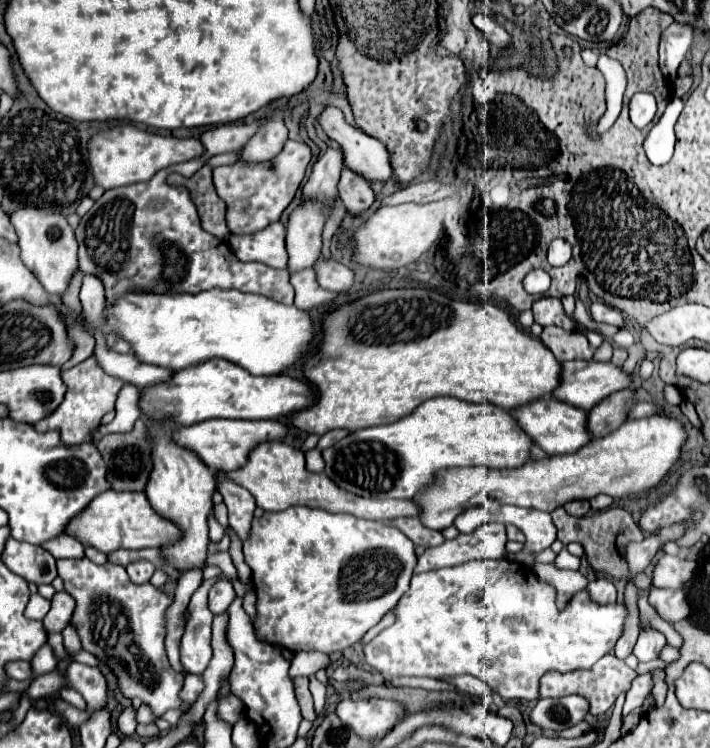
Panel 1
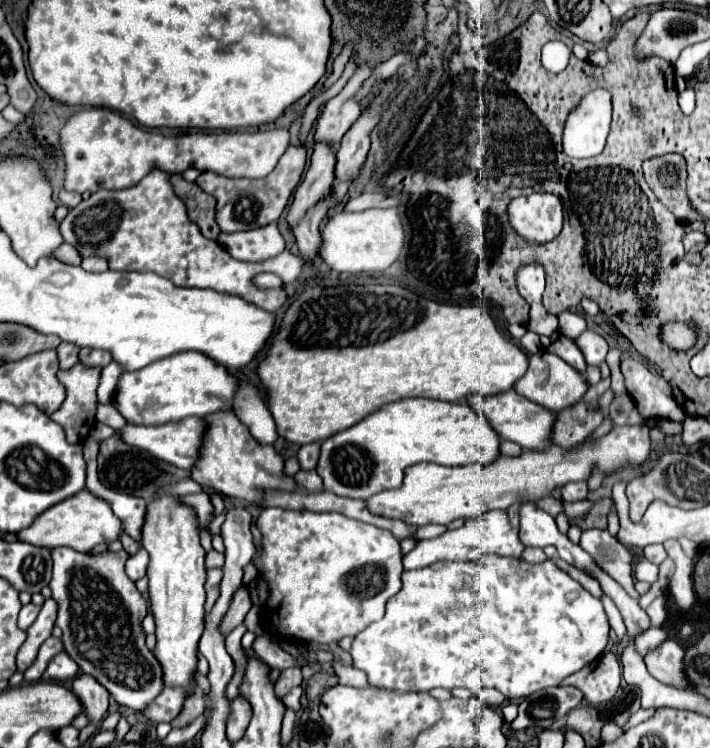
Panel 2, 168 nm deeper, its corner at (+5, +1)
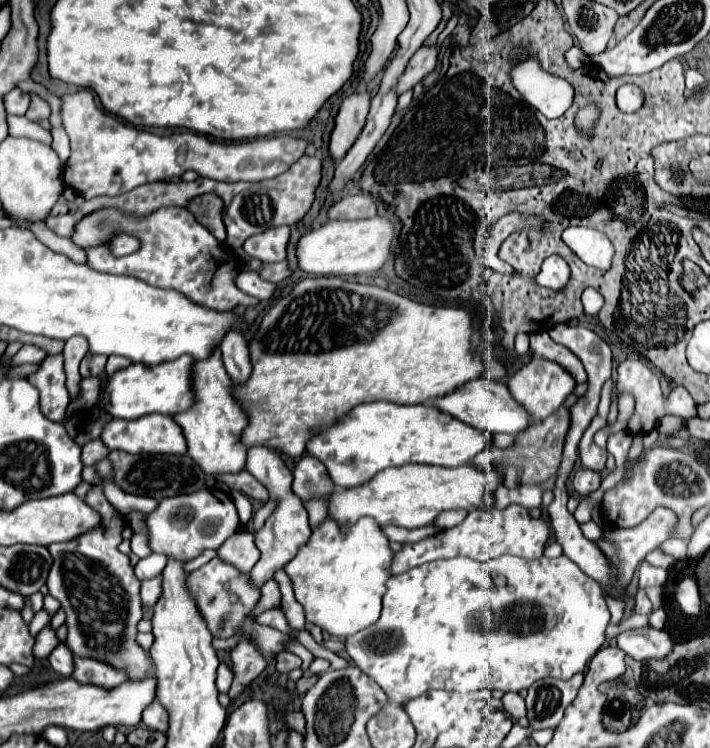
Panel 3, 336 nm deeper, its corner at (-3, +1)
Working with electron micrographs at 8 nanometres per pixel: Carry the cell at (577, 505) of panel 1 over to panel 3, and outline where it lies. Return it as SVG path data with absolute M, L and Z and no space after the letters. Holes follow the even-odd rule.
M580 468L580 470L574 474L572 484L574 484L574 488L576 488L578 494L588 496L590 492L594 492L594 490L600 486L600 474L594 472L594 470Z

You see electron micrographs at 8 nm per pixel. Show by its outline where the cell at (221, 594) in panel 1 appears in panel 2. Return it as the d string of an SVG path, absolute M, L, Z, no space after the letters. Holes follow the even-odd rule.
M210 568L208 578L206 578L206 610L210 610L216 602L216 598L218 598L220 580L222 580L222 570L220 568Z

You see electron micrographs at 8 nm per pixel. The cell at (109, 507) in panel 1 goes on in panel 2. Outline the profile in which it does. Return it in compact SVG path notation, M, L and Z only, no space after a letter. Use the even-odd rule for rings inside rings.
M82 490L76 496L70 496L68 500L64 500L62 504L56 504L44 510L44 514L36 516L36 520L28 528L22 528L20 532L16 532L16 536L20 542L44 546L50 550L56 546L70 546L78 552L92 552L96 546L104 542L110 544L118 540L120 532L122 532L122 522L114 516L110 504L102 498L96 498L88 490Z

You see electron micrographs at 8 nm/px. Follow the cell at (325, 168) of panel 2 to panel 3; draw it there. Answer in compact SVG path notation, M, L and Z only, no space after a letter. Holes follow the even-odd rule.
M368 92L352 94L340 104L340 110L334 118L334 130L328 142L328 156L332 158L332 162L340 162L350 150L350 146L356 142L358 134L364 128L368 110L370 110Z

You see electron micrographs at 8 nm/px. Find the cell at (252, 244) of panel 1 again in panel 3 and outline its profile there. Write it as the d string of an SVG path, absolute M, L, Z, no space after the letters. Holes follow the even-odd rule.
M288 226L270 228L268 232L256 234L244 242L244 252L262 262L280 262L286 258L286 244L290 238Z

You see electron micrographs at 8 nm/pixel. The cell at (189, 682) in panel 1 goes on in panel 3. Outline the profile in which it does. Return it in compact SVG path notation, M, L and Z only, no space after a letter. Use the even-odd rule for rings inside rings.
M154 698L154 702L144 710L142 724L154 730L160 730L160 732L168 730L168 710L160 704L160 700Z

